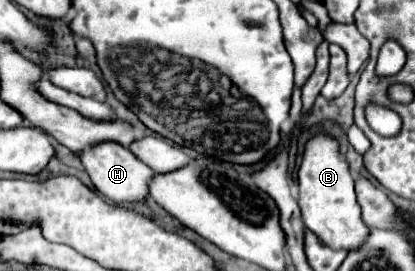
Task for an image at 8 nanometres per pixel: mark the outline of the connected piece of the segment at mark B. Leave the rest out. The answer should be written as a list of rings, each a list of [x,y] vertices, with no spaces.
[[[316,134],[306,142],[304,158],[298,170],[298,204],[302,210],[304,224],[326,242],[326,246],[352,250],[366,236],[368,226],[362,222],[356,194],[354,178],[350,174],[348,160],[340,154],[340,144],[328,134]]]

